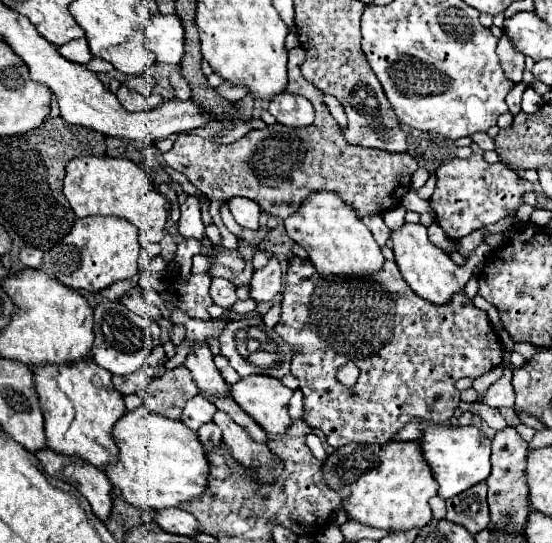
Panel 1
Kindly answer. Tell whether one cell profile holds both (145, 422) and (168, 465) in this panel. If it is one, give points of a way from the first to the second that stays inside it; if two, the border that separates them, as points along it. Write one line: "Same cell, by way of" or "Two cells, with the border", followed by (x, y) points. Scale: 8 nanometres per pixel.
Same cell, by way of (156, 443)

